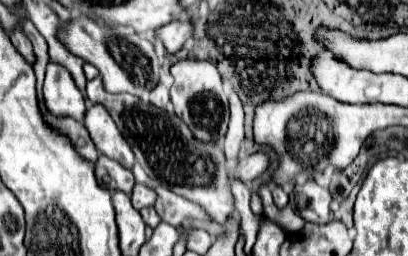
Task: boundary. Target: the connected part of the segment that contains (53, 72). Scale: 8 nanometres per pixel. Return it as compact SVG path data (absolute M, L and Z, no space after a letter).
M57 62L47 64L43 96L49 112L57 116L71 116L75 120L83 120L85 96L75 86L75 80L71 78L71 72L65 66Z

